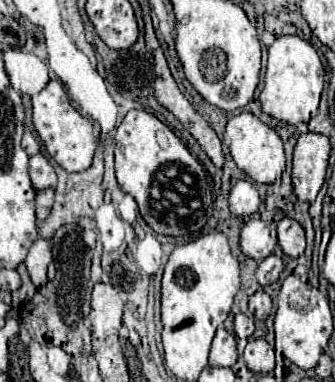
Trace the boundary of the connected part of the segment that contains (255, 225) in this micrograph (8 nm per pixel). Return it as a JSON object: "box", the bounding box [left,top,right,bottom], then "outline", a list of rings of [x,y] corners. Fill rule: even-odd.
{"box":[239,219,275,261],"outline":[[[251,219],[243,225],[239,244],[241,251],[255,261],[263,261],[275,249],[275,243],[269,237],[269,229],[261,219]]]}

